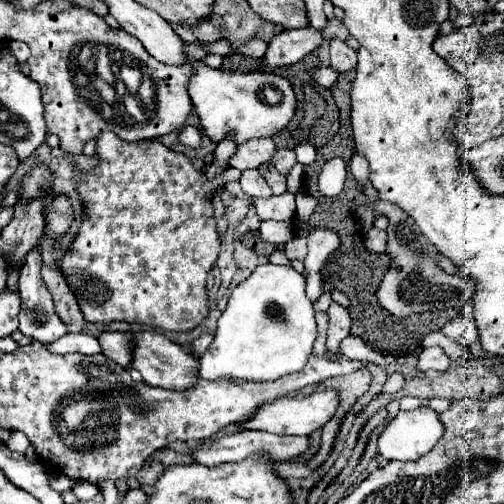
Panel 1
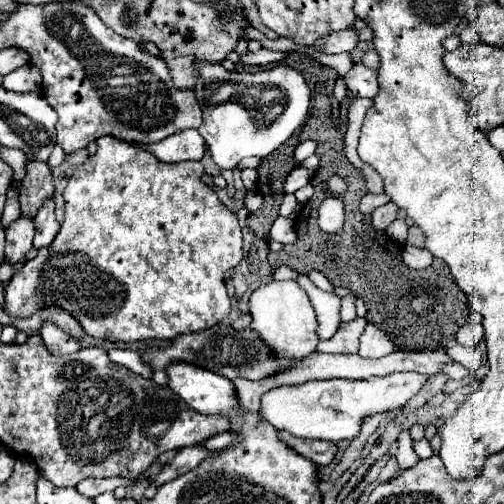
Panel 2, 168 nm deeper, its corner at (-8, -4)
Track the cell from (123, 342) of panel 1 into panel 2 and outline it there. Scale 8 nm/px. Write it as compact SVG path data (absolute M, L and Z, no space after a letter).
M216 325L212 329L200 331L200 333L192 333L192 335L180 335L170 347L166 349L150 349L142 355L142 359L154 369L166 369L172 363L184 361L184 363L192 363L196 367L208 369L212 373L218 373L226 379L238 379L238 377L246 377L246 379L266 379L266 377L274 377L278 373L282 373L284 369L290 369L292 363L290 359L276 359L272 357L272 349L260 339L260 335L254 329L242 329L242 331L234 331L230 325Z

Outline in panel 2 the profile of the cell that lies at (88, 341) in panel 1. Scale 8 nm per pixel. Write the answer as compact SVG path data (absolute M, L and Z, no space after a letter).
M110 349L108 355L110 355L110 361L116 361L116 363L128 367L130 371L142 375L144 379L152 379L152 375L154 375L154 371L140 359L140 355L138 355L136 351L128 351L128 349Z

